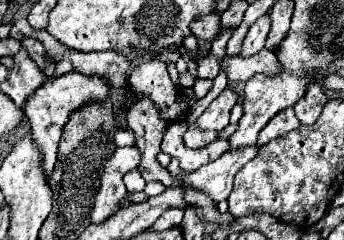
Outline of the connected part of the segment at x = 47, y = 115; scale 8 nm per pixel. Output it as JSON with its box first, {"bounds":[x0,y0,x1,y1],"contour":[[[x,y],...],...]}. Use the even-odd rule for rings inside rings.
{"bounds":[23,70,111,178],"contour":[[[73,70],[69,74],[49,78],[45,84],[41,84],[41,88],[37,88],[37,92],[33,92],[33,96],[29,96],[29,100],[25,102],[23,112],[25,112],[25,118],[31,122],[33,140],[43,150],[43,168],[45,168],[47,178],[53,172],[59,138],[61,138],[63,126],[67,124],[69,116],[77,108],[83,108],[89,102],[105,102],[109,92],[111,92],[111,86],[109,86],[109,82],[105,78],[101,78],[97,74],[81,74],[81,72]]]}

